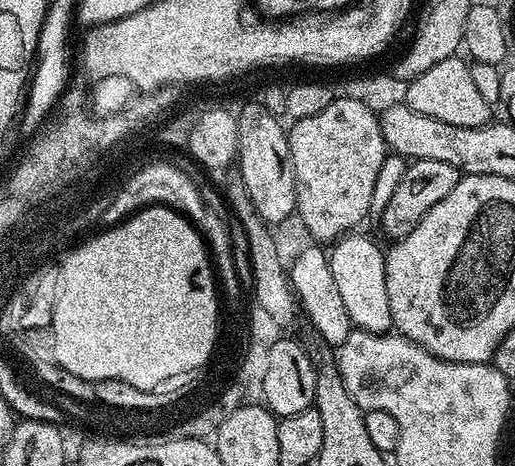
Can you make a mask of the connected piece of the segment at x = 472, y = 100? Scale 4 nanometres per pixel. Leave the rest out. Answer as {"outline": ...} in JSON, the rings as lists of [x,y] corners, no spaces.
{"outline":[[[465,58],[445,59],[432,65],[428,73],[420,73],[420,77],[409,80],[405,104],[416,113],[424,113],[428,117],[436,117],[440,121],[448,121],[448,125],[464,125],[465,127],[484,127],[491,122],[492,104],[484,101],[472,82],[470,63]]]}

